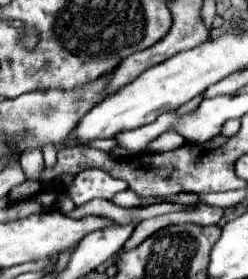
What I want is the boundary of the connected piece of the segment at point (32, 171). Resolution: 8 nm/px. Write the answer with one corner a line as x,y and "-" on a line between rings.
33,148
31,152
23,152
19,158
19,164
27,177
31,180
38,180
43,170
43,153
41,148

